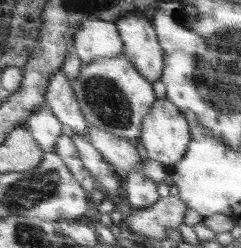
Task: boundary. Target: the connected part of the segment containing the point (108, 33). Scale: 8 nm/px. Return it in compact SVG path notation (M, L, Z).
M89 20L89 22L83 22L79 28L81 30L73 36L72 52L77 54L81 62L83 61L83 65L94 62L99 58L114 58L124 55L123 41L114 21Z

